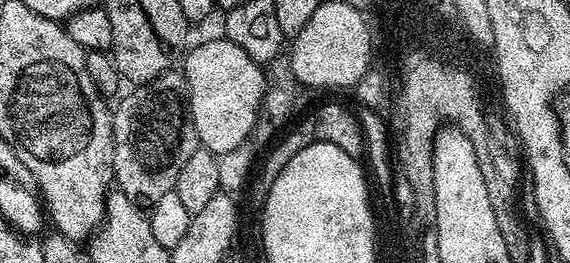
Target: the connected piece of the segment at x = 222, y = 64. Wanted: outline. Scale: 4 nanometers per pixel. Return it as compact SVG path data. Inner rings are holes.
M226 39L207 41L189 53L183 73L187 76L187 93L191 96L189 120L195 127L198 144L216 155L233 151L245 144L255 130L263 98L264 70L260 62L245 55L237 43Z

